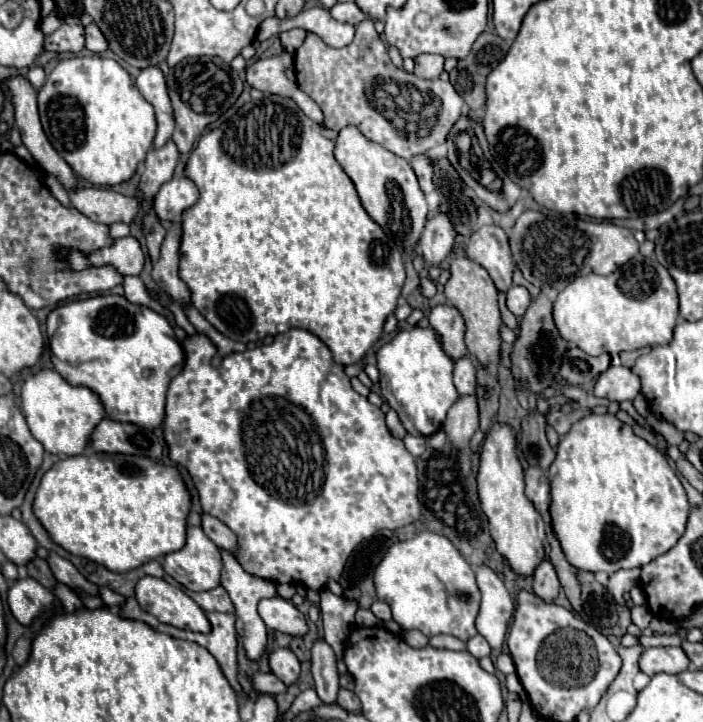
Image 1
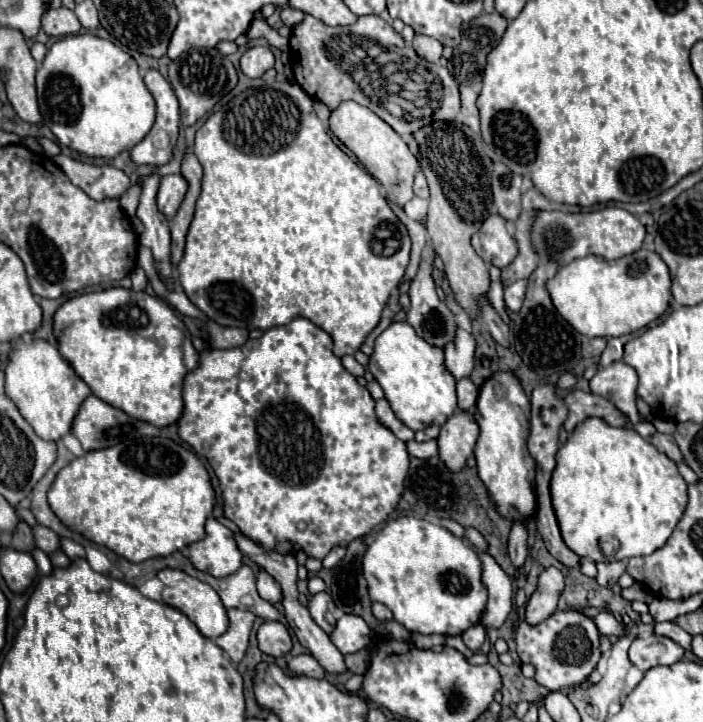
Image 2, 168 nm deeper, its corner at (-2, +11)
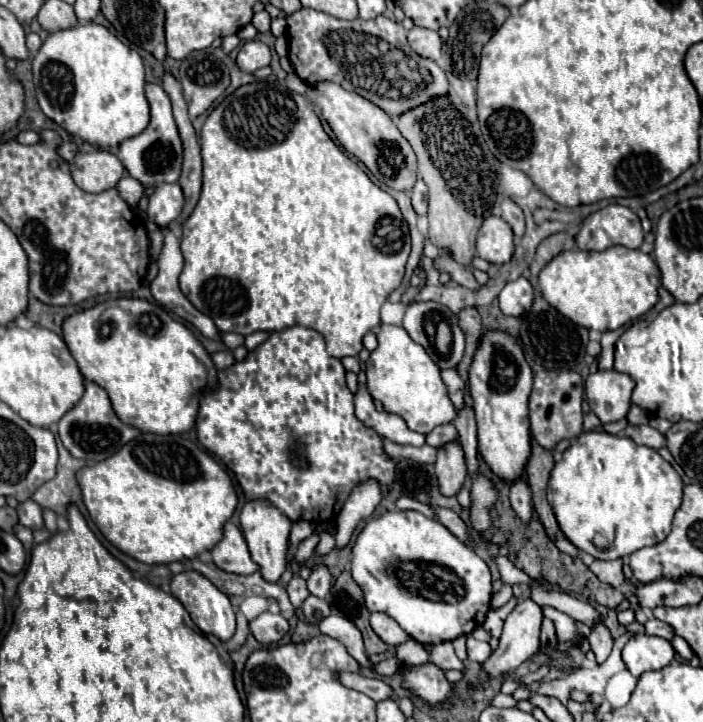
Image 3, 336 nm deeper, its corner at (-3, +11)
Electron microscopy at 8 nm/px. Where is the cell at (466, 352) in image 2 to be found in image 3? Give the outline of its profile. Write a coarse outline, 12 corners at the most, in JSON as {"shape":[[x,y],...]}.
{"shape":[[457,368],[441,370],[455,408],[463,406],[465,382]]}

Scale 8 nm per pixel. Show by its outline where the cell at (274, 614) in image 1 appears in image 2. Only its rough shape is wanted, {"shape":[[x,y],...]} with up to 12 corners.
{"shape":[[258,568],[258,594],[272,602],[280,602],[280,584]]}

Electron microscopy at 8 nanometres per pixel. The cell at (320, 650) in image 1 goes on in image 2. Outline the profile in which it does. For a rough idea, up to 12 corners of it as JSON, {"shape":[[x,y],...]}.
{"shape":[[328,592],[310,596],[312,620],[330,634],[336,618]]}

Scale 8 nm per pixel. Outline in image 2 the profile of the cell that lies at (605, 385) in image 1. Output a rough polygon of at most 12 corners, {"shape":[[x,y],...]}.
{"shape":[[624,362],[598,368],[590,390],[630,420],[638,374]]}

